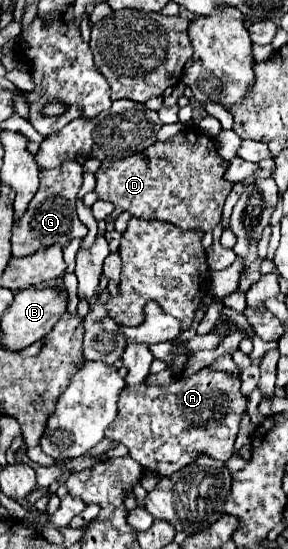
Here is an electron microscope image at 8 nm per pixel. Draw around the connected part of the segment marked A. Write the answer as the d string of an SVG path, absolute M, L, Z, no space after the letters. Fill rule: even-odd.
M205 367L171 385L125 387L117 421L105 431L105 437L123 443L137 463L161 477L183 469L199 453L227 461L233 455L239 419L247 409L247 397L241 395L239 385L229 373Z

